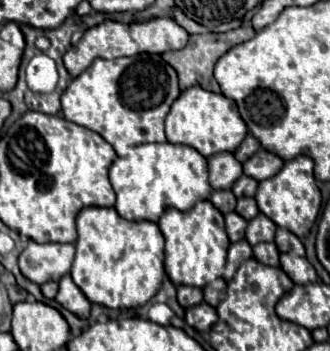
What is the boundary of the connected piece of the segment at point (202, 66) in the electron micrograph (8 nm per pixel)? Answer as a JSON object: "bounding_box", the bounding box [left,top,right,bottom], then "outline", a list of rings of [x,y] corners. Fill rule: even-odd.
{"bounding_box":[161,25,255,91],"outline":[[[251,25],[233,29],[233,31],[225,31],[225,33],[199,33],[199,35],[191,35],[187,47],[179,49],[179,51],[167,51],[161,57],[177,71],[179,75],[179,87],[187,89],[193,85],[201,85],[207,91],[219,91],[219,83],[213,77],[213,67],[217,63],[217,59],[221,55],[225,55],[233,45],[239,45],[243,41],[249,41],[251,37],[255,37],[255,29]]]}

